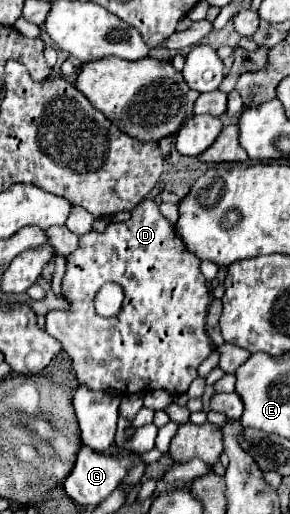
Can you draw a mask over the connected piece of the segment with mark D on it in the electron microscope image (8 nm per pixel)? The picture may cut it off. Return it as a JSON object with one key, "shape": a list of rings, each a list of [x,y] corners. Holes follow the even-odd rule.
{"shape":[[[144,199],[140,201],[134,209],[132,209],[132,217],[128,221],[122,223],[112,223],[104,233],[96,233],[96,231],[88,231],[86,235],[80,237],[80,245],[78,249],[66,257],[66,275],[62,281],[62,297],[70,303],[70,311],[62,311],[62,309],[52,309],[46,315],[46,333],[52,335],[54,339],[60,341],[62,349],[70,355],[72,359],[72,369],[76,373],[76,379],[80,385],[88,385],[90,389],[114,389],[118,393],[148,393],[154,389],[166,389],[172,395],[182,395],[188,391],[188,385],[198,377],[198,365],[214,351],[214,345],[210,343],[210,337],[206,333],[206,313],[208,313],[208,305],[210,305],[210,291],[206,287],[206,279],[200,273],[200,259],[190,251],[186,251],[186,247],[182,247],[182,239],[178,239],[178,235],[174,235],[174,225],[160,213],[158,205],[152,199]],[[114,281],[118,285],[122,285],[124,289],[124,303],[122,309],[116,317],[100,317],[94,311],[94,297],[98,293],[98,289],[108,283]]]}

